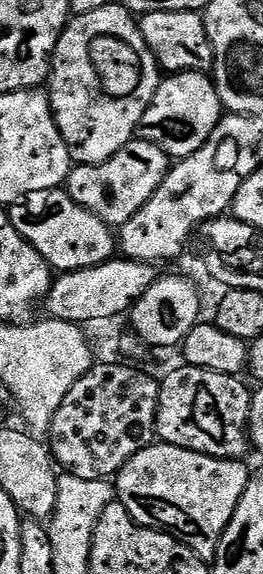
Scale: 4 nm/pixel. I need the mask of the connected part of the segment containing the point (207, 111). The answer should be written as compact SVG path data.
M174 72L166 75L155 90L155 98L151 98L151 106L147 106L141 125L137 128L136 139L159 146L159 150L163 150L174 161L186 160L191 154L195 154L195 150L205 145L207 138L211 138L222 115L221 99L217 87L213 85L212 75L203 72Z

